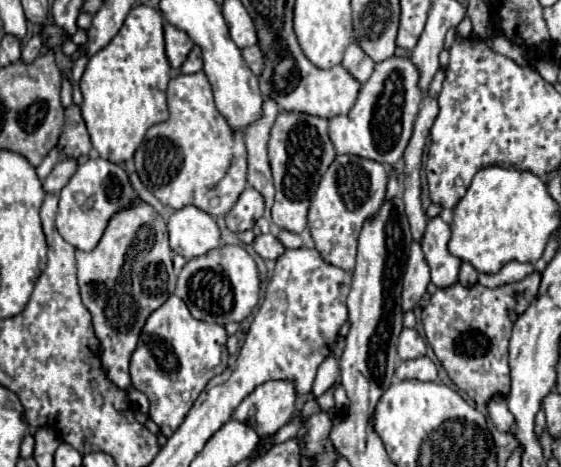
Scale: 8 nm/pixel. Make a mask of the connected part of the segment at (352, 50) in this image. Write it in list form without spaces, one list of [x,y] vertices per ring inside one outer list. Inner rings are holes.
[[[351,44],[347,48],[341,64],[361,84],[369,80],[369,76],[373,74],[373,68],[375,68],[375,62],[369,60],[369,56],[365,56],[365,52],[361,52],[361,48],[357,48],[357,44]]]

